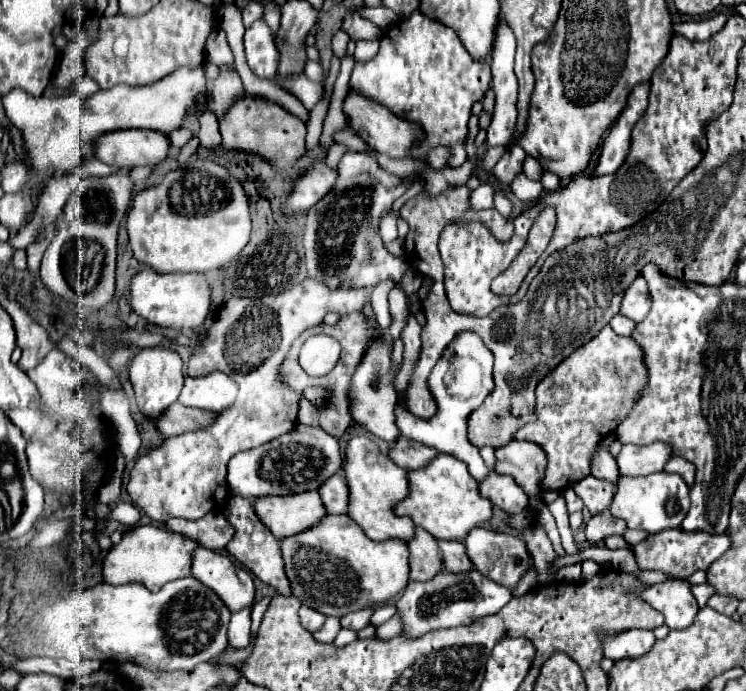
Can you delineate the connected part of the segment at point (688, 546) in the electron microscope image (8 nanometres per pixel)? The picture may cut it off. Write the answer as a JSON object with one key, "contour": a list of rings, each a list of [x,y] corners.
{"contour":[[[664,529],[648,535],[634,547],[634,557],[642,569],[656,569],[672,579],[688,579],[698,569],[708,571],[708,567],[720,559],[730,549],[728,535],[710,535],[704,531],[684,531],[684,529]]]}

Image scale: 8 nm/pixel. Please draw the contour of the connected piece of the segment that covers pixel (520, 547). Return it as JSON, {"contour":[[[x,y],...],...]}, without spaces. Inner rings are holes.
{"contour":[[[478,527],[474,529],[474,533],[470,533],[470,537],[466,537],[466,549],[468,549],[470,561],[474,563],[474,569],[478,569],[484,577],[504,587],[516,587],[522,575],[532,567],[532,555],[528,553],[526,543],[516,535],[496,533],[496,531]]]}

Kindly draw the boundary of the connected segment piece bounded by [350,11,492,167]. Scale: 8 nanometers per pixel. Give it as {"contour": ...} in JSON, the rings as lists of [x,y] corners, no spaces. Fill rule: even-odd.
{"contour":[[[418,11],[390,27],[380,41],[382,45],[374,59],[354,65],[350,89],[362,89],[366,97],[378,97],[400,119],[422,127],[424,139],[412,145],[414,159],[428,157],[428,151],[434,147],[448,147],[448,167],[466,163],[464,139],[468,121],[472,105],[482,101],[490,89],[490,65],[470,57],[452,27]]]}

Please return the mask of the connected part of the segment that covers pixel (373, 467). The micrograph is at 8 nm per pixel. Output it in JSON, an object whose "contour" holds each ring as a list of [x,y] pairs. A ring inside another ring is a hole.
{"contour":[[[354,435],[348,441],[346,455],[344,455],[344,477],[350,489],[350,517],[362,527],[362,531],[374,539],[374,541],[386,541],[386,539],[402,539],[410,541],[414,537],[414,523],[408,517],[398,517],[394,513],[394,507],[408,497],[408,473],[402,467],[396,467],[390,457],[384,457],[380,449],[372,443],[366,435]],[[368,449],[376,449],[368,451]]]}

